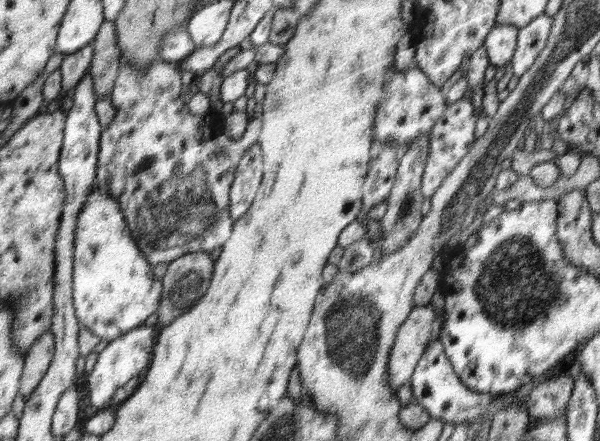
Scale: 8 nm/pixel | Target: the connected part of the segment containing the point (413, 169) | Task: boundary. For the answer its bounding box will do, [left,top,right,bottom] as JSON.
[376,133,430,256]

